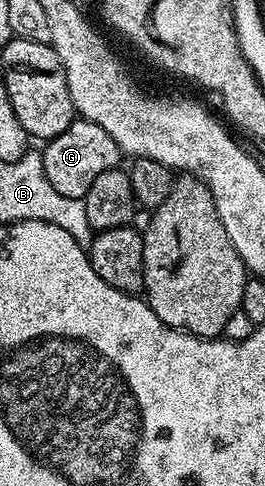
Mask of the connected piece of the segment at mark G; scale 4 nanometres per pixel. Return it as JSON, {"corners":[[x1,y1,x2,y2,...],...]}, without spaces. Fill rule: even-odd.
{"corners":[[76,119,60,135,49,138,45,142,46,149,41,150,44,163,44,175,48,175,48,183,60,191,60,195,85,198,88,187,104,171,119,168,123,160,122,148,104,131,104,127,96,127,96,123]]}

